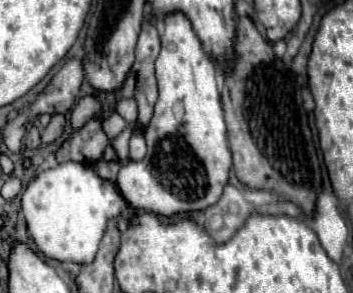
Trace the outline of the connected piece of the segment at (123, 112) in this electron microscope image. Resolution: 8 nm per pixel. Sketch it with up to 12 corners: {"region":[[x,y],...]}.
{"region":[[121,99],[117,113],[133,123],[137,119],[137,103],[133,99]]}

